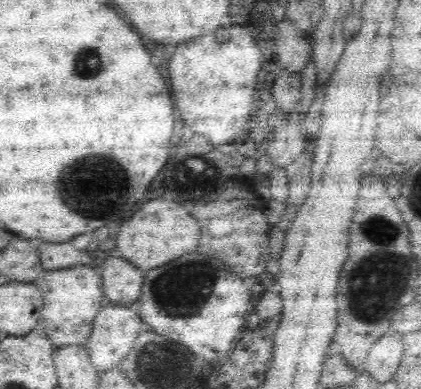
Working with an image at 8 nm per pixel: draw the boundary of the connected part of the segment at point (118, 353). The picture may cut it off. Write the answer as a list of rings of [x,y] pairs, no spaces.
[[[108,303],[102,305],[95,316],[91,334],[83,344],[89,353],[90,362],[97,371],[103,372],[118,367],[121,360],[124,360],[125,356],[131,352],[139,335],[137,332],[139,332],[141,322],[141,318],[137,318],[137,314],[125,306]]]

